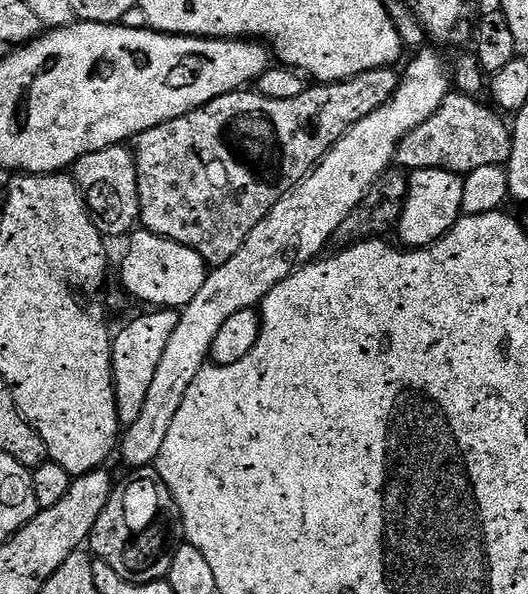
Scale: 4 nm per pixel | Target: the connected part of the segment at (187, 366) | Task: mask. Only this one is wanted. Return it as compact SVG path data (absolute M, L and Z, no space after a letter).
M421 48L409 63L404 63L405 71L402 69L399 74L397 90L393 93L393 98L383 104L371 116L359 120L340 138L337 143L330 146L324 158L313 167L311 173L305 177L298 185L293 187L292 192L286 194L271 212L259 224L255 224L255 232L247 236L243 248L227 260L227 264L214 266L206 273L203 288L199 288L199 293L195 300L188 302L179 313L179 324L175 324L175 332L171 332L171 340L167 340L167 348L163 351L163 356L159 359L159 368L155 371L155 377L151 379L151 388L147 391L147 401L143 404L143 412L135 424L131 424L120 435L119 438L119 458L129 465L129 468L149 468L156 463L159 451L163 449L163 444L167 437L167 431L171 428L171 423L175 421L175 415L179 413L179 407L183 404L183 396L187 396L187 388L191 388L191 383L195 381L195 376L199 376L201 369L210 361L211 340L219 333L219 328L227 321L227 316L235 316L235 312L252 310L260 304L279 284L294 270L314 261L317 254L328 242L334 241L339 224L355 212L355 208L363 200L363 196L369 194L369 190L385 175L385 171L394 165L397 149L400 142L413 129L418 128L425 120L430 120L443 100L451 91L451 70L445 67L445 62L436 54L433 48Z

